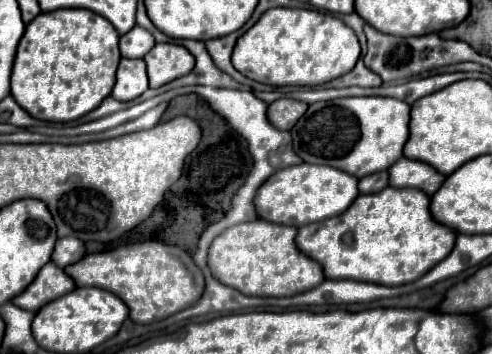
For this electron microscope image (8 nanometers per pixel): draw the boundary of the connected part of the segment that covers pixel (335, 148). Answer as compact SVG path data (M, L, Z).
M341 97L341 99L311 103L305 115L291 129L293 151L305 163L337 167L339 171L345 171L361 179L365 175L389 169L403 155L403 145L405 139L409 137L409 111L411 109L405 101L393 97Z

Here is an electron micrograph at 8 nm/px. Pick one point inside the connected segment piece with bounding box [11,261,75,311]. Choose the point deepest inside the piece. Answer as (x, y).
(51, 282)

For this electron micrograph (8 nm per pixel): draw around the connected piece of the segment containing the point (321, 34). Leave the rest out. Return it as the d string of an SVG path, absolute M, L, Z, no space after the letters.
M269 9L247 29L233 49L233 67L245 77L273 87L321 85L345 75L359 59L359 41L341 19L309 9Z

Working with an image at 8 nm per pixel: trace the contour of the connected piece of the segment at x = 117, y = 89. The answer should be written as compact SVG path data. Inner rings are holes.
M121 59L117 69L117 83L113 87L113 97L117 101L133 101L143 91L147 91L147 73L143 59Z

